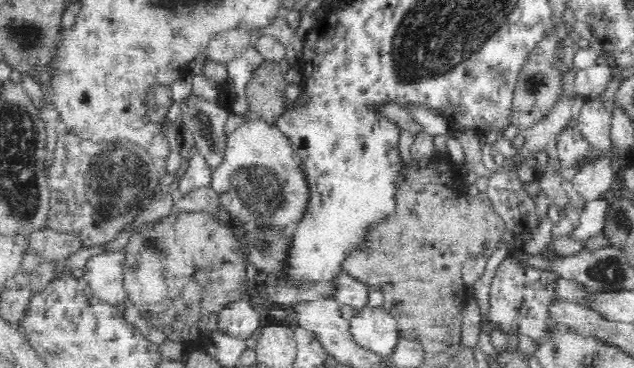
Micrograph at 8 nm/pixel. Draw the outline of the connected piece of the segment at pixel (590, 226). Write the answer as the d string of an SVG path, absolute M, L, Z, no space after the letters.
M607 196L590 202L586 201L586 208L580 215L580 224L572 232L573 239L582 242L602 232L610 214L610 206L612 204L608 202Z

